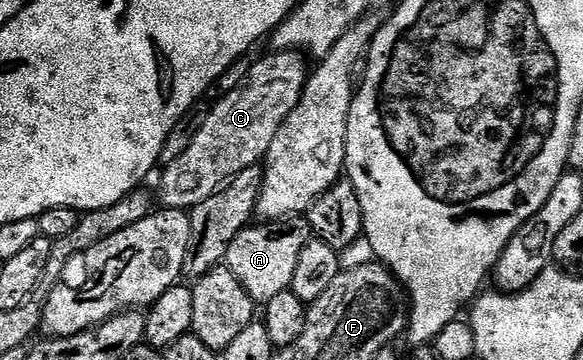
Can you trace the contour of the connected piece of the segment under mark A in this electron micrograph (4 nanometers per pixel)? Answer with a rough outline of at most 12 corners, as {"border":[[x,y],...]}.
{"border":[[306,216],[252,223],[225,268],[255,302],[290,289]]}

